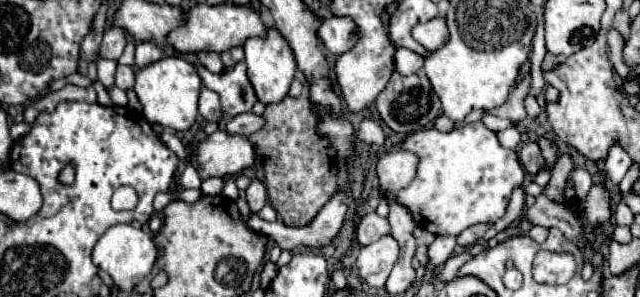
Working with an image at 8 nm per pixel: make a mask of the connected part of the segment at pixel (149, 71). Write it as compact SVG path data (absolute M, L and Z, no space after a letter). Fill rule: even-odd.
M162 57L160 61L136 71L134 91L144 107L144 117L150 123L158 123L174 131L186 131L196 123L196 117L198 117L200 87L202 87L202 81L194 65L190 65L182 57Z

